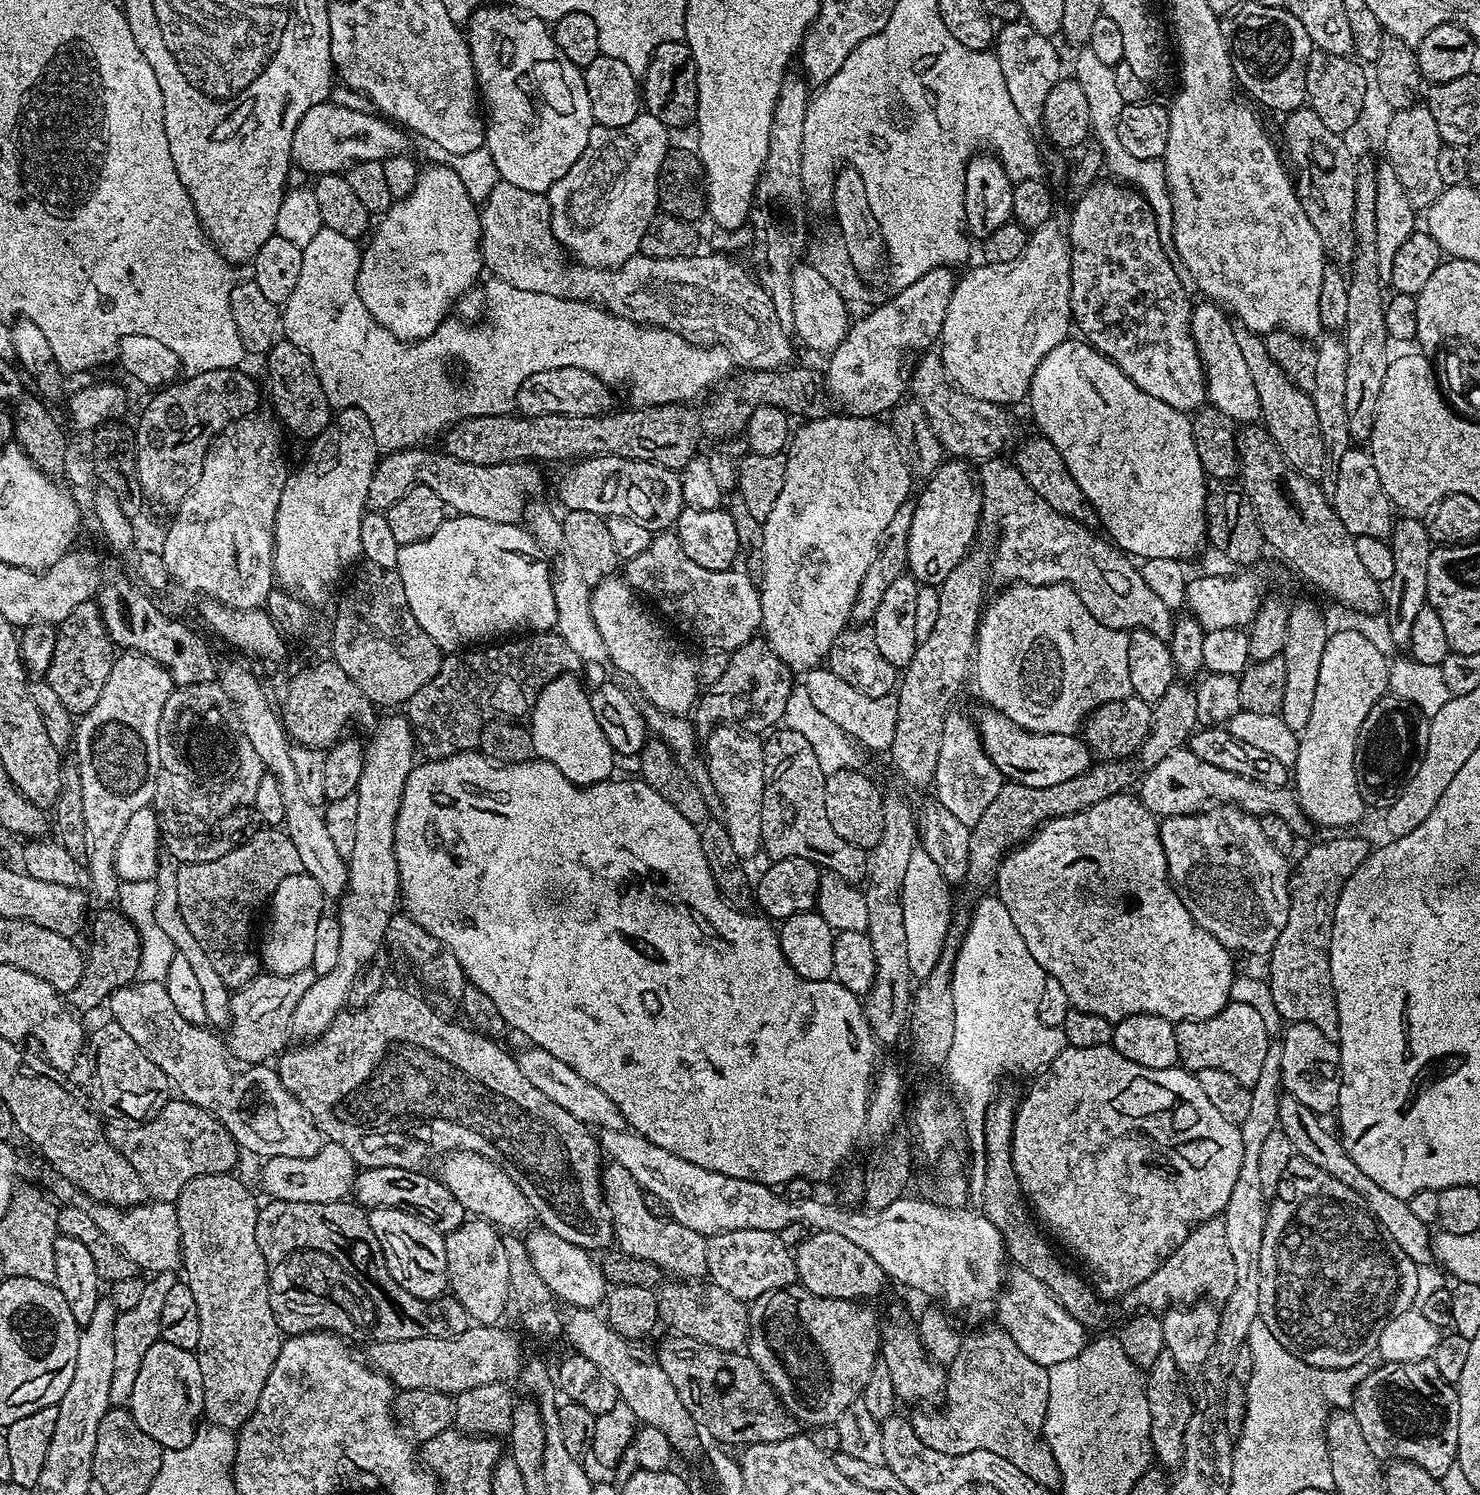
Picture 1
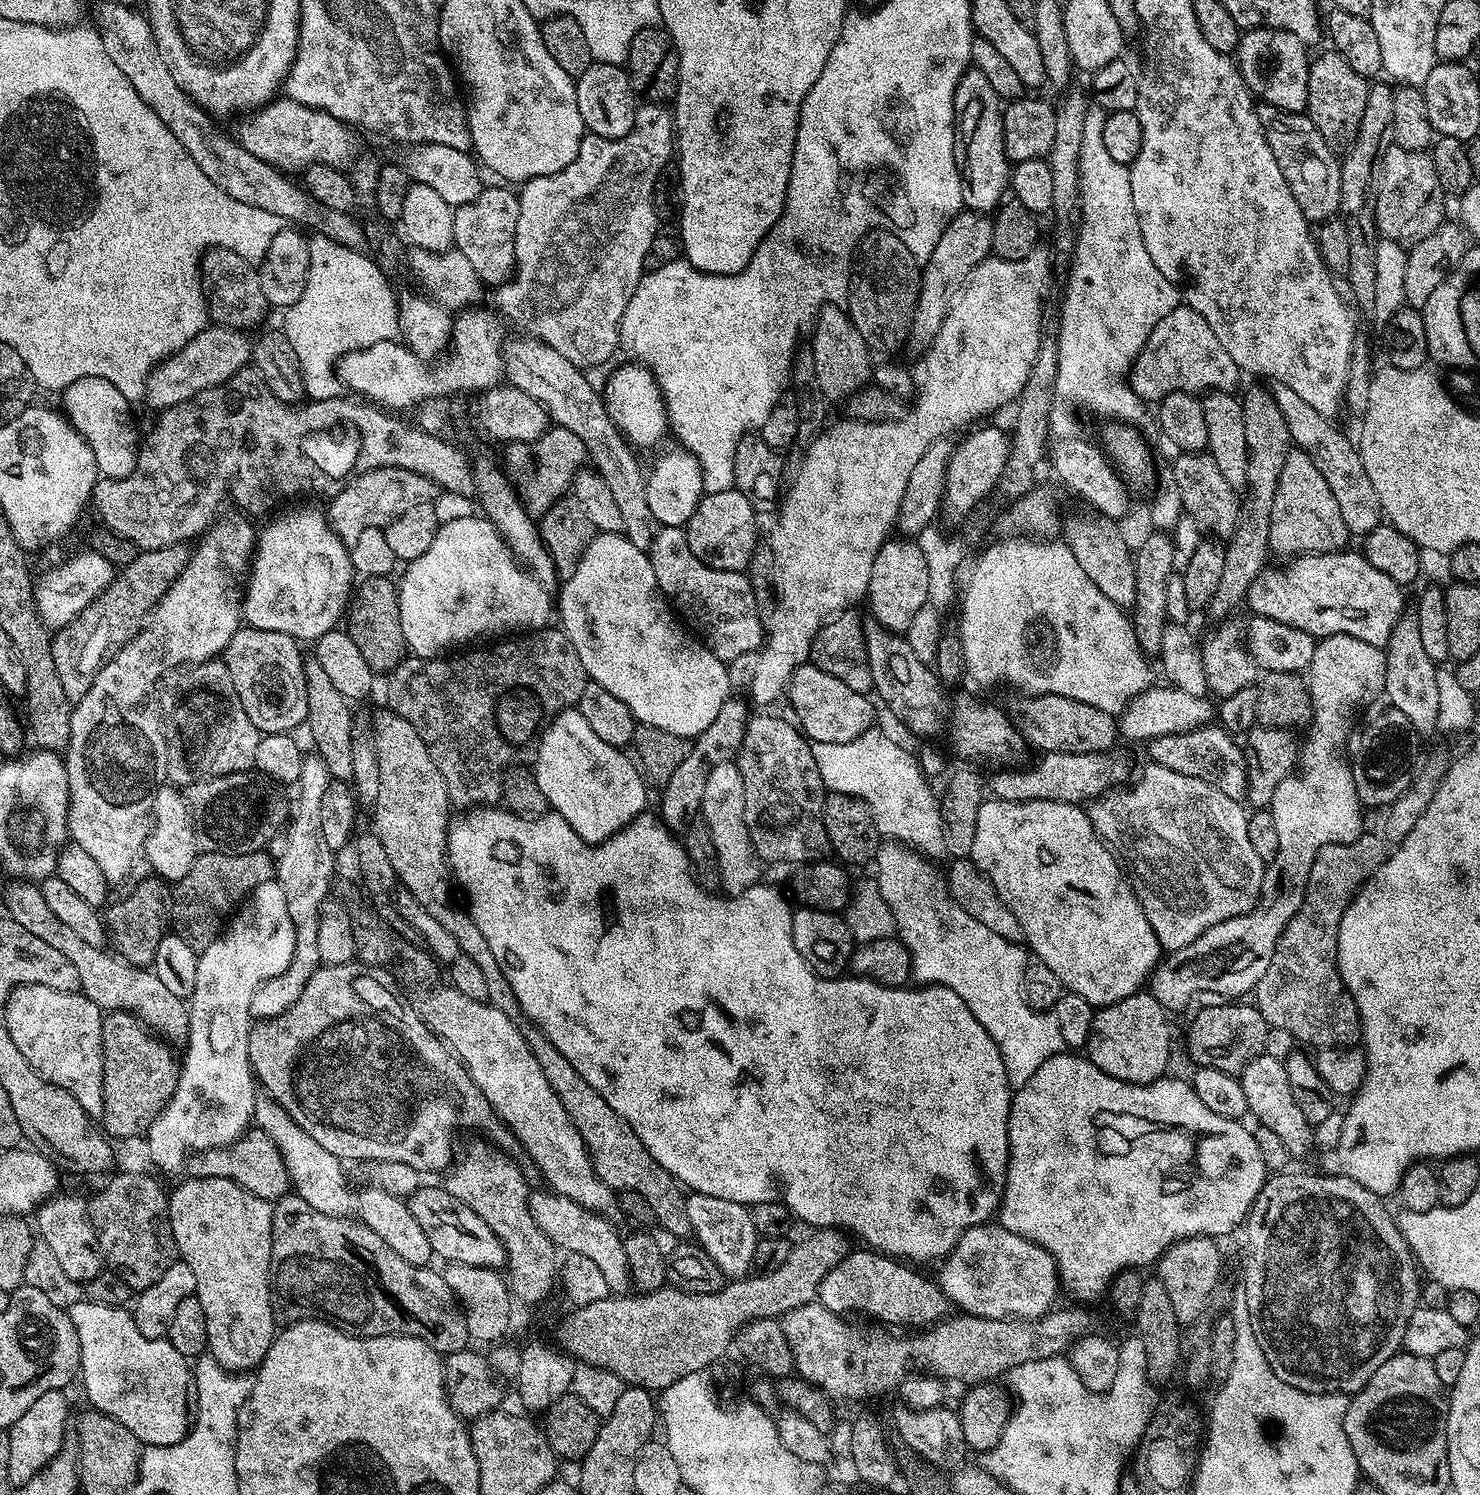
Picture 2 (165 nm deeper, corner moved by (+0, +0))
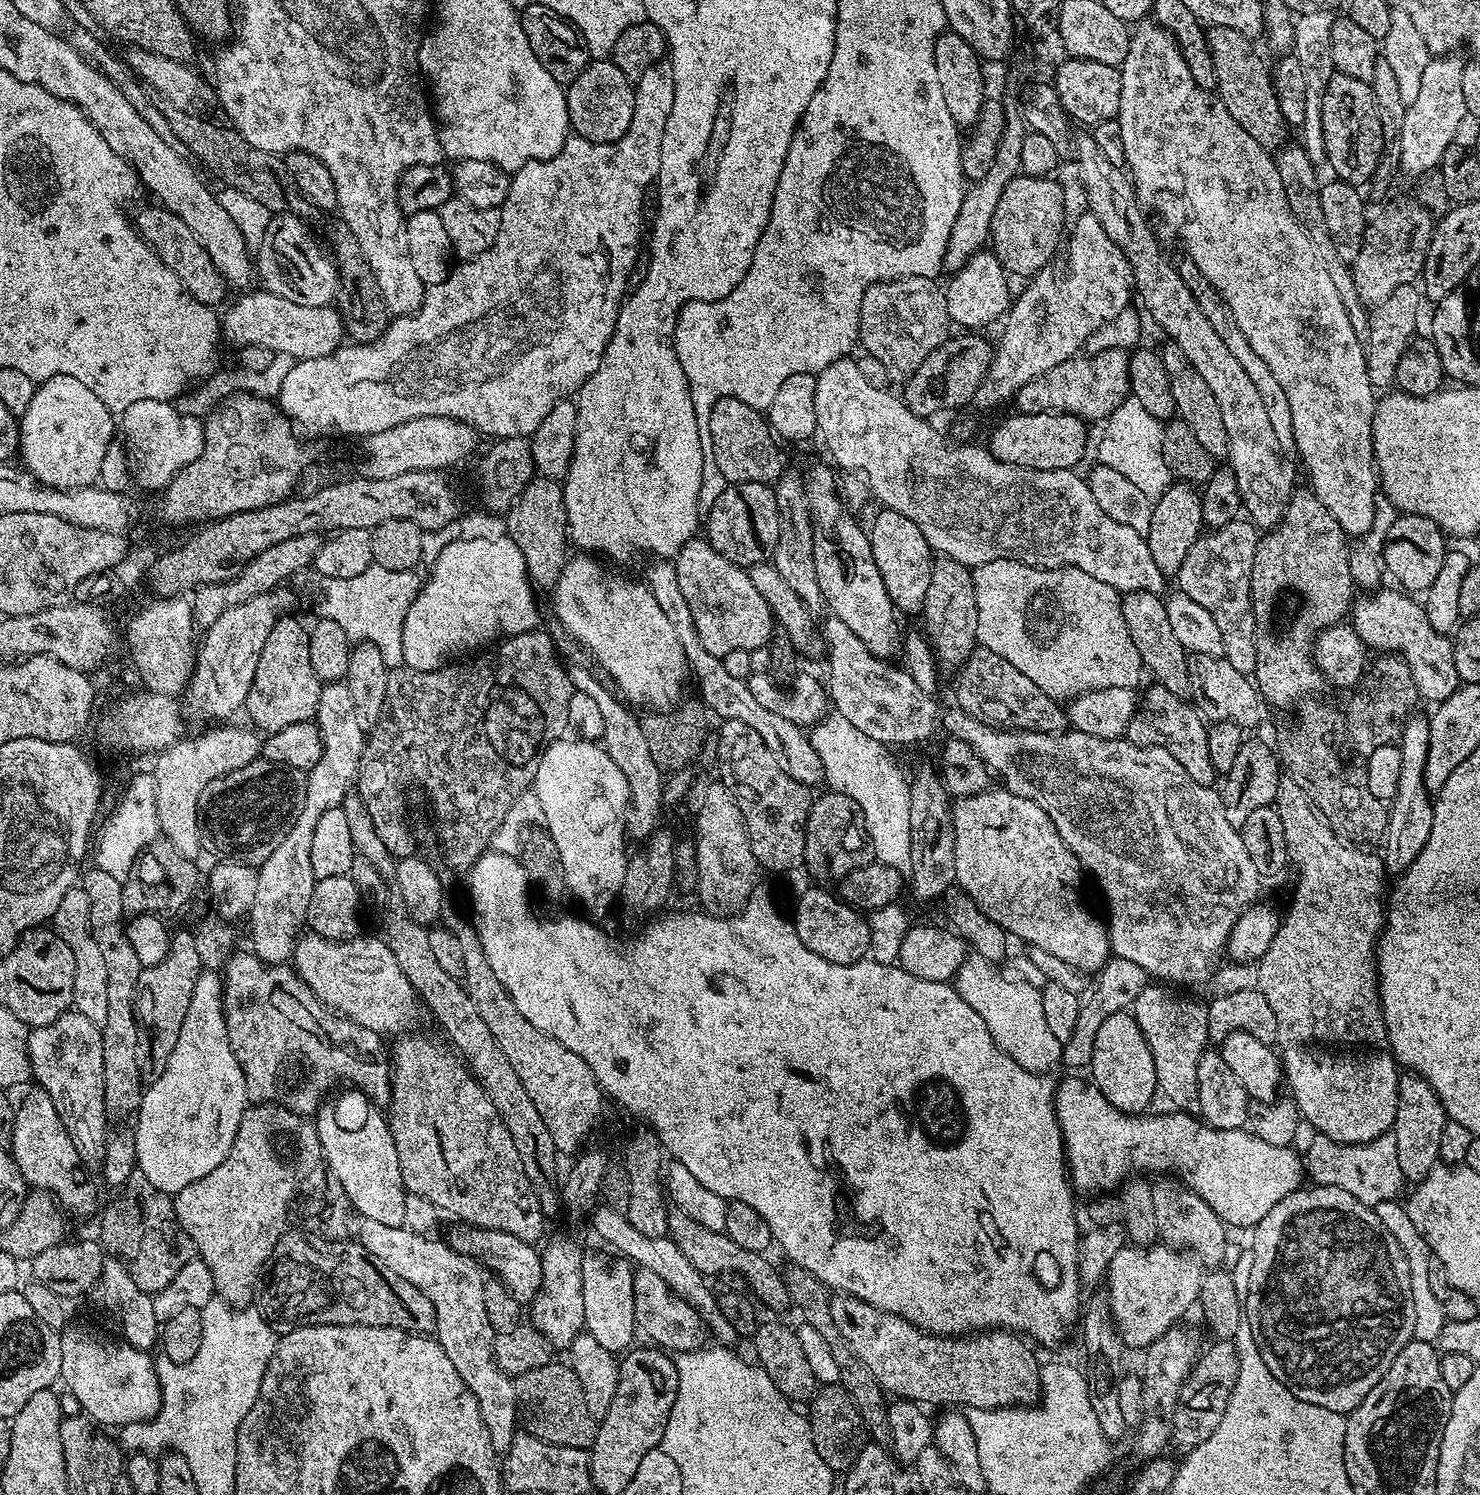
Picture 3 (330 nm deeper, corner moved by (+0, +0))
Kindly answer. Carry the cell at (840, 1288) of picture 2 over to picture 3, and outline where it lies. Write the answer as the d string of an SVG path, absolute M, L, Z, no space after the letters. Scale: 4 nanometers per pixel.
M836 1294L832 1296L832 1313L834 1314L834 1326L838 1326L838 1331L843 1337L847 1337L851 1348L855 1349L855 1353L866 1362L867 1369L874 1376L880 1387L885 1393L891 1394L893 1397L901 1400L912 1400L915 1404L921 1406L929 1406L928 1404L948 1404L944 1406L960 1406L956 1404L964 1404L965 1409L981 1408L982 1410L995 1410L996 1408L1014 1408L1017 1406L1032 1406L1037 1403L1040 1394L1040 1370L1041 1361L1036 1361L1036 1356L1019 1340L1021 1337L1010 1330L985 1330L975 1334L965 1334L963 1336L933 1336L930 1332L923 1332L921 1328L915 1328L910 1322L906 1322L902 1317L890 1314L886 1310L878 1310L874 1306L870 1306L870 1302L859 1300L853 1296Z

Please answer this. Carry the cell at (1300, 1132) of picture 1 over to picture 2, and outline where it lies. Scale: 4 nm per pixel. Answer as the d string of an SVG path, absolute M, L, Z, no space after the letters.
M1256 1056L1238 1075L1242 1090L1246 1093L1246 1106L1251 1119L1256 1119L1259 1127L1272 1131L1282 1141L1282 1146L1286 1146L1289 1157L1306 1155L1308 1147L1314 1144L1314 1128L1294 1098L1287 1063L1278 1057Z

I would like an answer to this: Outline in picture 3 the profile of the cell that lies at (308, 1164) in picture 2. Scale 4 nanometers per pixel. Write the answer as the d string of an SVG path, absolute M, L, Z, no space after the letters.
M361 1219L359 1223L360 1236L358 1236L358 1242L361 1246L374 1259L382 1262L382 1266L394 1270L394 1274L398 1274L398 1278L406 1278L406 1282L418 1286L418 1290L422 1290L422 1294L426 1294L426 1298L430 1298L430 1302L436 1311L435 1339L442 1346L442 1350L446 1350L446 1358L450 1358L450 1362L454 1362L454 1370L458 1370L458 1374L462 1374L462 1382L466 1382L466 1386L474 1394L474 1398L480 1407L482 1422L486 1422L486 1430L490 1430L490 1442L494 1446L494 1450L497 1454L508 1452L510 1442L515 1438L518 1431L516 1386L513 1377L500 1371L500 1367L496 1365L496 1360L492 1356L494 1329L490 1326L490 1318L486 1318L484 1297L486 1276L481 1265L477 1261L470 1260L460 1255L459 1252L455 1252L443 1239L440 1239L441 1241L428 1240L432 1238L416 1233L407 1226L391 1228L390 1226L382 1226L373 1220L365 1219Z

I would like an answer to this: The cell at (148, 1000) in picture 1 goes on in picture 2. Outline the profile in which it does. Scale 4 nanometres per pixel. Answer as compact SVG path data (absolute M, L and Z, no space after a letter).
M12 882L12 885L4 892L4 904L7 915L14 922L18 922L18 926L22 926L26 930L30 930L30 934L42 938L42 942L47 942L49 946L54 946L54 950L62 950L62 954L66 954L66 958L70 958L74 970L78 970L78 982L80 983L80 991L86 998L90 998L90 1002L94 1002L101 1010L108 1012L130 1012L133 1016L139 1018L145 1028L151 1030L157 1037L163 1038L165 1041L180 1040L180 1042L188 1039L188 1004L183 999L174 994L170 994L170 990L166 990L166 986L162 986L162 982L157 978L155 971L141 970L139 967L125 964L123 960L115 955L107 956L107 951L90 946L86 942L82 942L82 938L78 938L78 934L74 934L74 930L70 930L70 926L62 926L62 922L55 916L54 910L50 910L50 906L46 906L46 898L42 898L39 887L32 882Z

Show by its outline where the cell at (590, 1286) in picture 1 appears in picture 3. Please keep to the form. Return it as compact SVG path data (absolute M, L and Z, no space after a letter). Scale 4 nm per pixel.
M589 1251L582 1262L582 1302L586 1306L584 1327L598 1338L601 1346L606 1346L606 1350L620 1354L633 1347L632 1335L638 1332L634 1318L636 1272L623 1256L604 1252Z

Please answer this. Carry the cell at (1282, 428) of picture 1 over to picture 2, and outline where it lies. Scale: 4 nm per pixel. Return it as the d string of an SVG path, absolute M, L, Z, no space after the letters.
M1293 447L1286 454L1282 472L1278 475L1274 504L1270 513L1269 546L1271 555L1295 558L1310 556L1313 552L1338 552L1350 539L1342 510L1338 510L1338 498L1330 490L1330 482L1316 466L1316 461L1302 448Z

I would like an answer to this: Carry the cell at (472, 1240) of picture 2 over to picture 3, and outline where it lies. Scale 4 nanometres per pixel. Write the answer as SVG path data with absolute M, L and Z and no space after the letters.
M470 1224L452 1227L456 1228L449 1230L446 1240L455 1252L483 1265L493 1277L506 1285L521 1306L531 1305L542 1286L542 1262L536 1244L528 1244L522 1238L514 1238L514 1234L500 1232L497 1228L474 1228Z

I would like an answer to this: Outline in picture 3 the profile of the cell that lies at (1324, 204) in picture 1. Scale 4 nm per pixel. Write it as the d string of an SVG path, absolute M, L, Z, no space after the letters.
M1212 26L1207 29L1208 44L1212 47L1214 58L1214 74L1216 75L1215 93L1221 102L1230 110L1230 118L1246 130L1263 148L1280 150L1289 139L1289 129L1282 118L1282 110L1278 110L1276 90L1272 86L1272 72L1264 65L1262 57L1249 37L1238 34L1238 30L1230 30L1230 26Z

